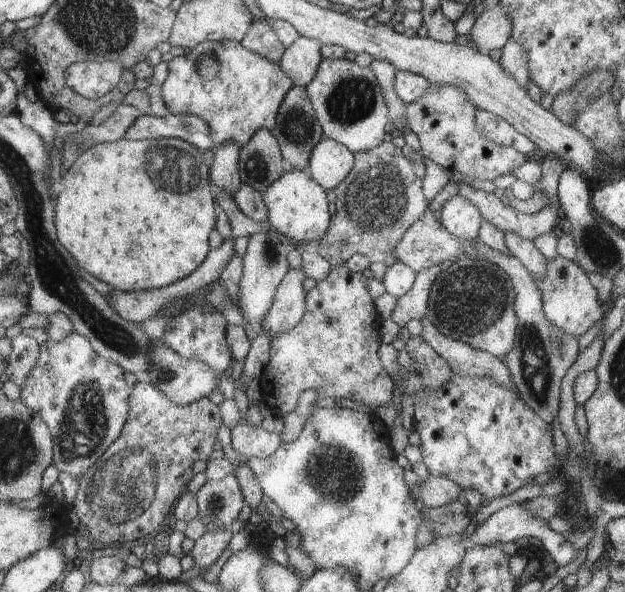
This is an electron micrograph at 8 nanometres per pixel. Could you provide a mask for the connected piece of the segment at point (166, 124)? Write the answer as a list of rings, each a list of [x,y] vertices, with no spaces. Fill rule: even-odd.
[[[170,114],[166,117],[139,115],[125,137],[129,140],[182,139],[203,152],[215,147],[209,125],[192,114]]]

